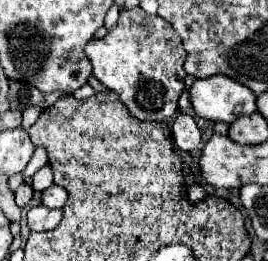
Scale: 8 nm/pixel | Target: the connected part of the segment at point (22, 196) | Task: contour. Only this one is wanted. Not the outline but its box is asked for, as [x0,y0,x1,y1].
[16,183,32,207]

